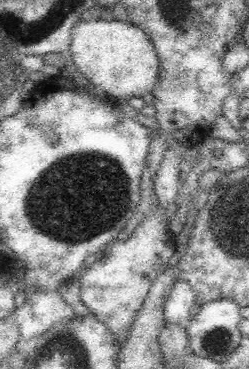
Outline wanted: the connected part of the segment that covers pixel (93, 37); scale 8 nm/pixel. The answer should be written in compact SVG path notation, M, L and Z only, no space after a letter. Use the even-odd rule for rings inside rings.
M79 19L71 30L71 58L75 67L92 83L112 97L127 99L152 93L159 58L150 37L137 26L121 20Z

